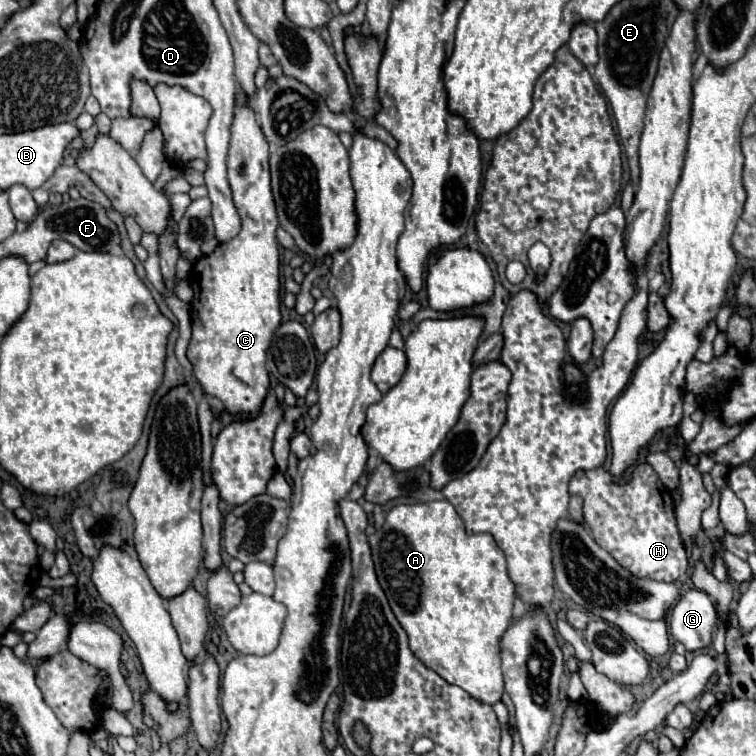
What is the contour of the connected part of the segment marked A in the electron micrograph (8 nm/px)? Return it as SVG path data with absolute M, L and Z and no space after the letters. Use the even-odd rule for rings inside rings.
M440 499L432 503L392 507L384 525L376 529L368 541L372 547L378 581L388 595L396 619L408 633L412 653L430 669L438 671L438 675L442 675L448 683L456 683L472 697L488 705L500 701L504 681L498 659L498 639L512 621L516 587L508 577L506 557L494 537L490 533L466 533L464 521L456 509L446 499Z

